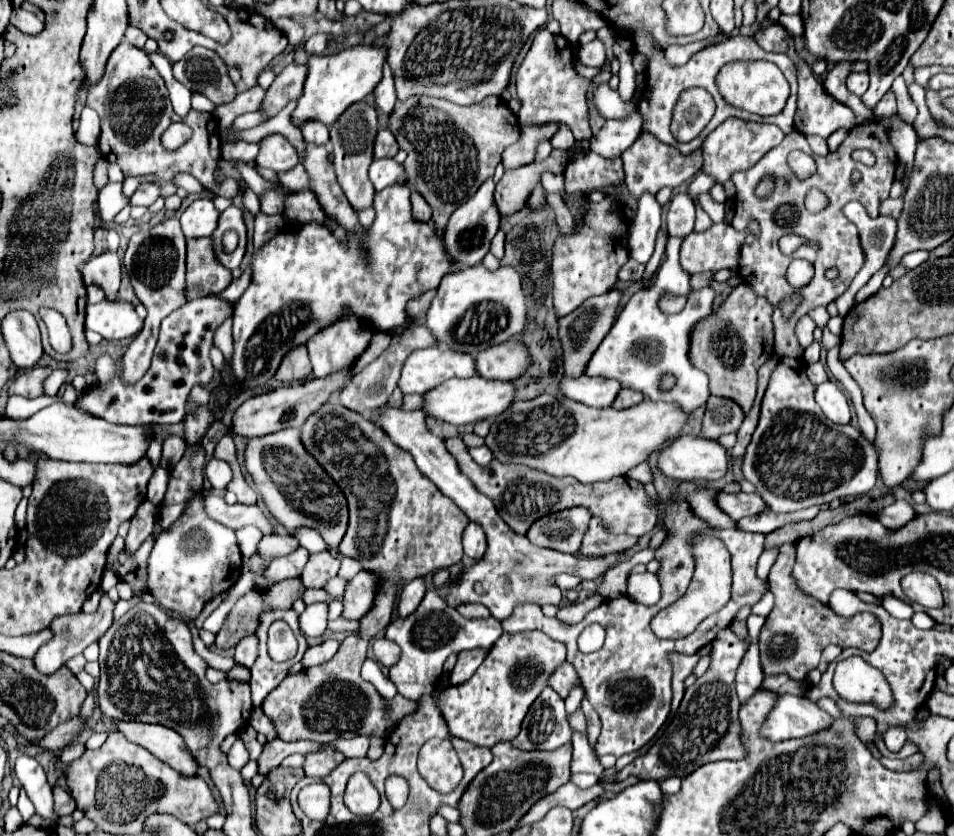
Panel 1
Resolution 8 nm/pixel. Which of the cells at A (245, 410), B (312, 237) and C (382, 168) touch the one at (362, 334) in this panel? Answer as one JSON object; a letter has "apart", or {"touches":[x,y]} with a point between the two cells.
{"A":{"touches":[331,373]},"B":{"touches":[339,320]},"C":"apart"}

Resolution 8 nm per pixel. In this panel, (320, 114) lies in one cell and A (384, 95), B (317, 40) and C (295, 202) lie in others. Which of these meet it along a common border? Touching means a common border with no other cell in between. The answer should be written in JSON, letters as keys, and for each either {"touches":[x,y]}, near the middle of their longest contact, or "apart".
{"A":{"touches":[380,79]},"B":{"touches":[308,52]},"C":"apart"}

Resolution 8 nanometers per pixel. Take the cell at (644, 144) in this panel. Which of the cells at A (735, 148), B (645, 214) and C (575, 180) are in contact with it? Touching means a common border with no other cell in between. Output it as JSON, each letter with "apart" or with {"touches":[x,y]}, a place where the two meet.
{"A":{"touches":[701,159]},"B":{"touches":[647,191]},"C":{"touches":[622,168]}}

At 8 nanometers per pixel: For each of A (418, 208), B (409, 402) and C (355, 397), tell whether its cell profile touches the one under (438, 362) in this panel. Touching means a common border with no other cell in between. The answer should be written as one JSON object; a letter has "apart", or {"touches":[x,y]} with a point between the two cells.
{"A":"apart","B":{"touches":[414,393]},"C":{"touches":[407,358]}}

